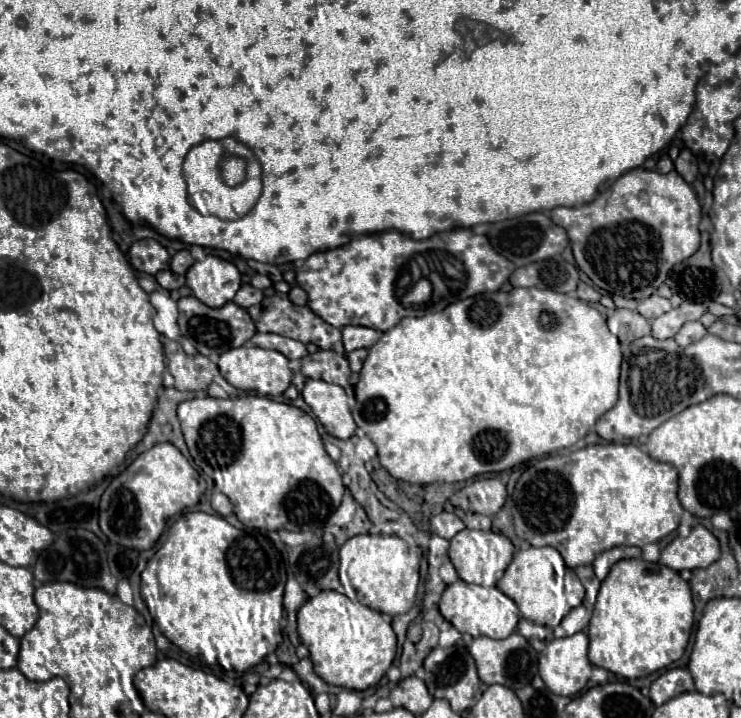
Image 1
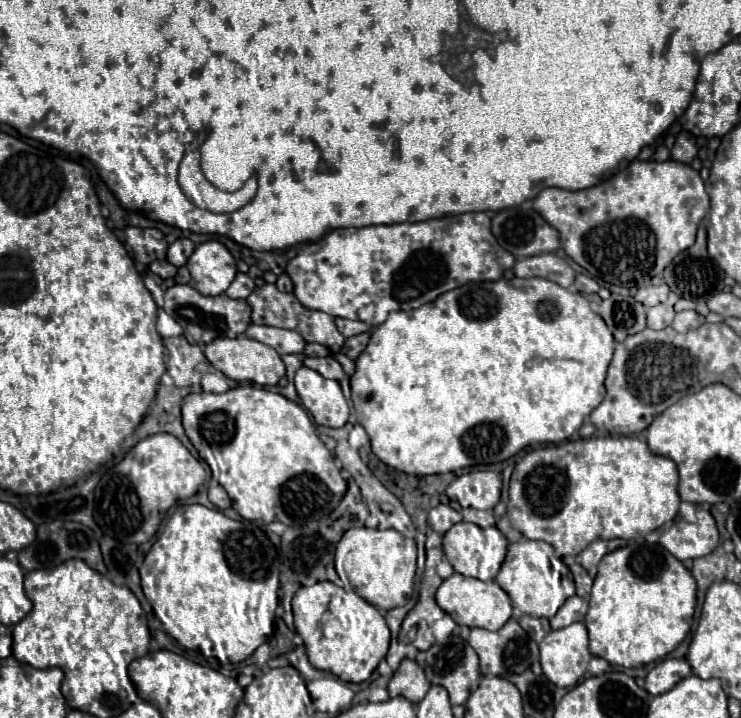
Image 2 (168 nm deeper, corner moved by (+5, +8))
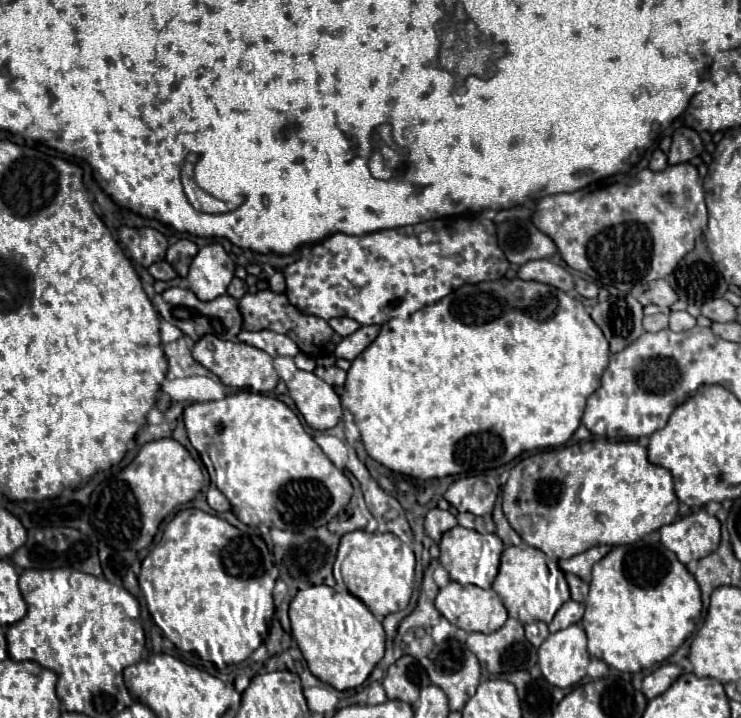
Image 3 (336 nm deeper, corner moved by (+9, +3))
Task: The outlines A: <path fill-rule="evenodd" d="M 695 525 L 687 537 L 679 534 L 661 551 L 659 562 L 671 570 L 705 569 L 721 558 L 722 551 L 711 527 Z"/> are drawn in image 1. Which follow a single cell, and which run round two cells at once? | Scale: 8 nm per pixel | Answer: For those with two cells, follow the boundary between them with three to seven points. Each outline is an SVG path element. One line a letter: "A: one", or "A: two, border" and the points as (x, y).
A: one

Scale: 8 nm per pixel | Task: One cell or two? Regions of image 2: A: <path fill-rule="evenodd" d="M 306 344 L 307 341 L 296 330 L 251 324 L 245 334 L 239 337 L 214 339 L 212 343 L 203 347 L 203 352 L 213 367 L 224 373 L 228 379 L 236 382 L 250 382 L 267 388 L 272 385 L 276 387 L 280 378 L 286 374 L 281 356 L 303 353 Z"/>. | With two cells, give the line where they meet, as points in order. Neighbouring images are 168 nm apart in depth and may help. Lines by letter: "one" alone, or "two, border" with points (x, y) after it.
A: two, border (244, 334), (271, 346), (280, 356)

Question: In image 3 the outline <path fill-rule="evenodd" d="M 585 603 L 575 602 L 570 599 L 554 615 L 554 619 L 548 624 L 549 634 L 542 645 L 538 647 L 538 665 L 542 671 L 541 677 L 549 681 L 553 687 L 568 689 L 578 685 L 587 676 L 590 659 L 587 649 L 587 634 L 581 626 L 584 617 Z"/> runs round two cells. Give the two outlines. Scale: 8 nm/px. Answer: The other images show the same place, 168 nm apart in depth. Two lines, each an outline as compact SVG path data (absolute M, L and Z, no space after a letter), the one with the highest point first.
M570 599L554 615L554 619L548 624L549 632L558 632L564 628L569 628L572 624L580 624L584 617L585 603L575 602Z
M581 624L549 634L537 649L541 677L553 687L568 689L587 676L590 659L587 634Z

